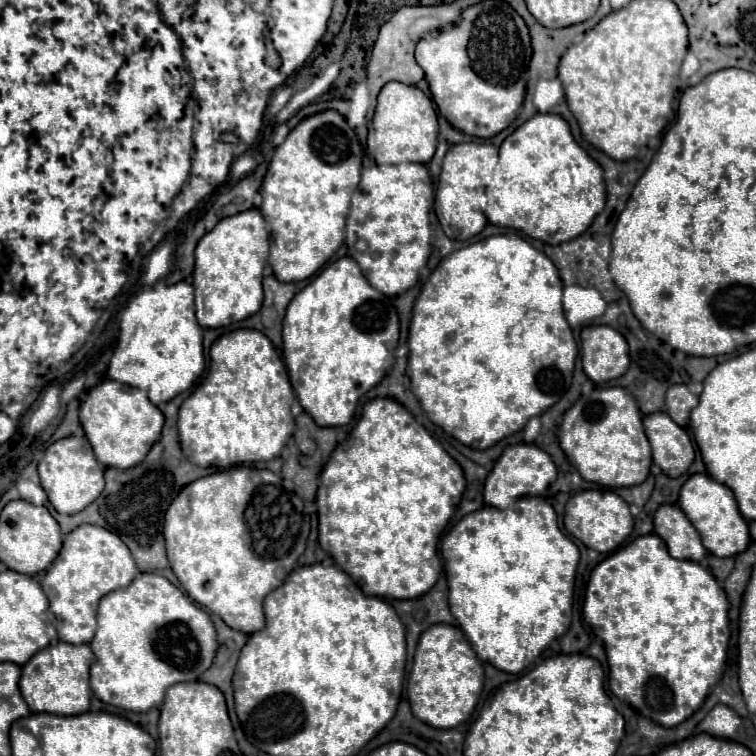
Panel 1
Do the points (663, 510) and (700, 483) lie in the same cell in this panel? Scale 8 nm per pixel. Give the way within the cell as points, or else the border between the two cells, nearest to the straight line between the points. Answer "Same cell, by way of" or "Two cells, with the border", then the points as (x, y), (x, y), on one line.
Two cells, with the border (677, 504), (686, 514), (686, 517), (689, 517), (690, 523), (698, 530), (702, 545), (706, 546), (709, 554)

